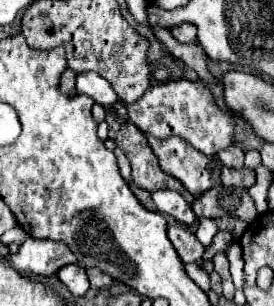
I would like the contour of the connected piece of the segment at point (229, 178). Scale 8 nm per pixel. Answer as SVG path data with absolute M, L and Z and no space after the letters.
M222 167L222 175L220 175L222 183L226 187L252 187L256 183L256 173L248 167L242 169L230 169L230 167Z

